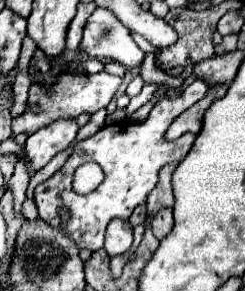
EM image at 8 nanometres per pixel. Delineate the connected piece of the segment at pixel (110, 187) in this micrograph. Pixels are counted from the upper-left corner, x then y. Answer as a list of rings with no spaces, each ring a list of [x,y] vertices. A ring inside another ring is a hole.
[[[193,81],[181,95],[175,97],[163,97],[157,101],[157,105],[151,109],[149,117],[135,125],[135,123],[113,123],[113,125],[105,125],[103,129],[99,129],[93,137],[79,141],[73,147],[73,153],[69,155],[69,159],[65,161],[65,165],[47,181],[39,183],[35,187],[35,205],[39,209],[39,217],[43,221],[47,221],[53,227],[63,227],[65,233],[79,245],[79,247],[87,247],[91,251],[99,251],[103,247],[103,235],[105,235],[105,227],[111,219],[129,219],[131,211],[147,201],[147,195],[155,189],[157,181],[159,181],[159,171],[161,167],[165,167],[167,163],[179,163],[191,149],[195,135],[193,133],[185,133],[175,141],[163,141],[163,135],[167,131],[167,127],[173,123],[173,119],[177,115],[181,115],[185,109],[189,109],[193,103],[197,103],[201,97],[205,97],[207,93],[207,85],[203,81]],[[87,161],[95,161],[103,167],[105,171],[105,181],[89,195],[77,195],[71,189],[71,181],[73,181],[73,173],[79,165],[87,163]],[[61,203],[65,207],[69,207],[71,217],[67,223],[61,223],[57,209],[61,207]]]

